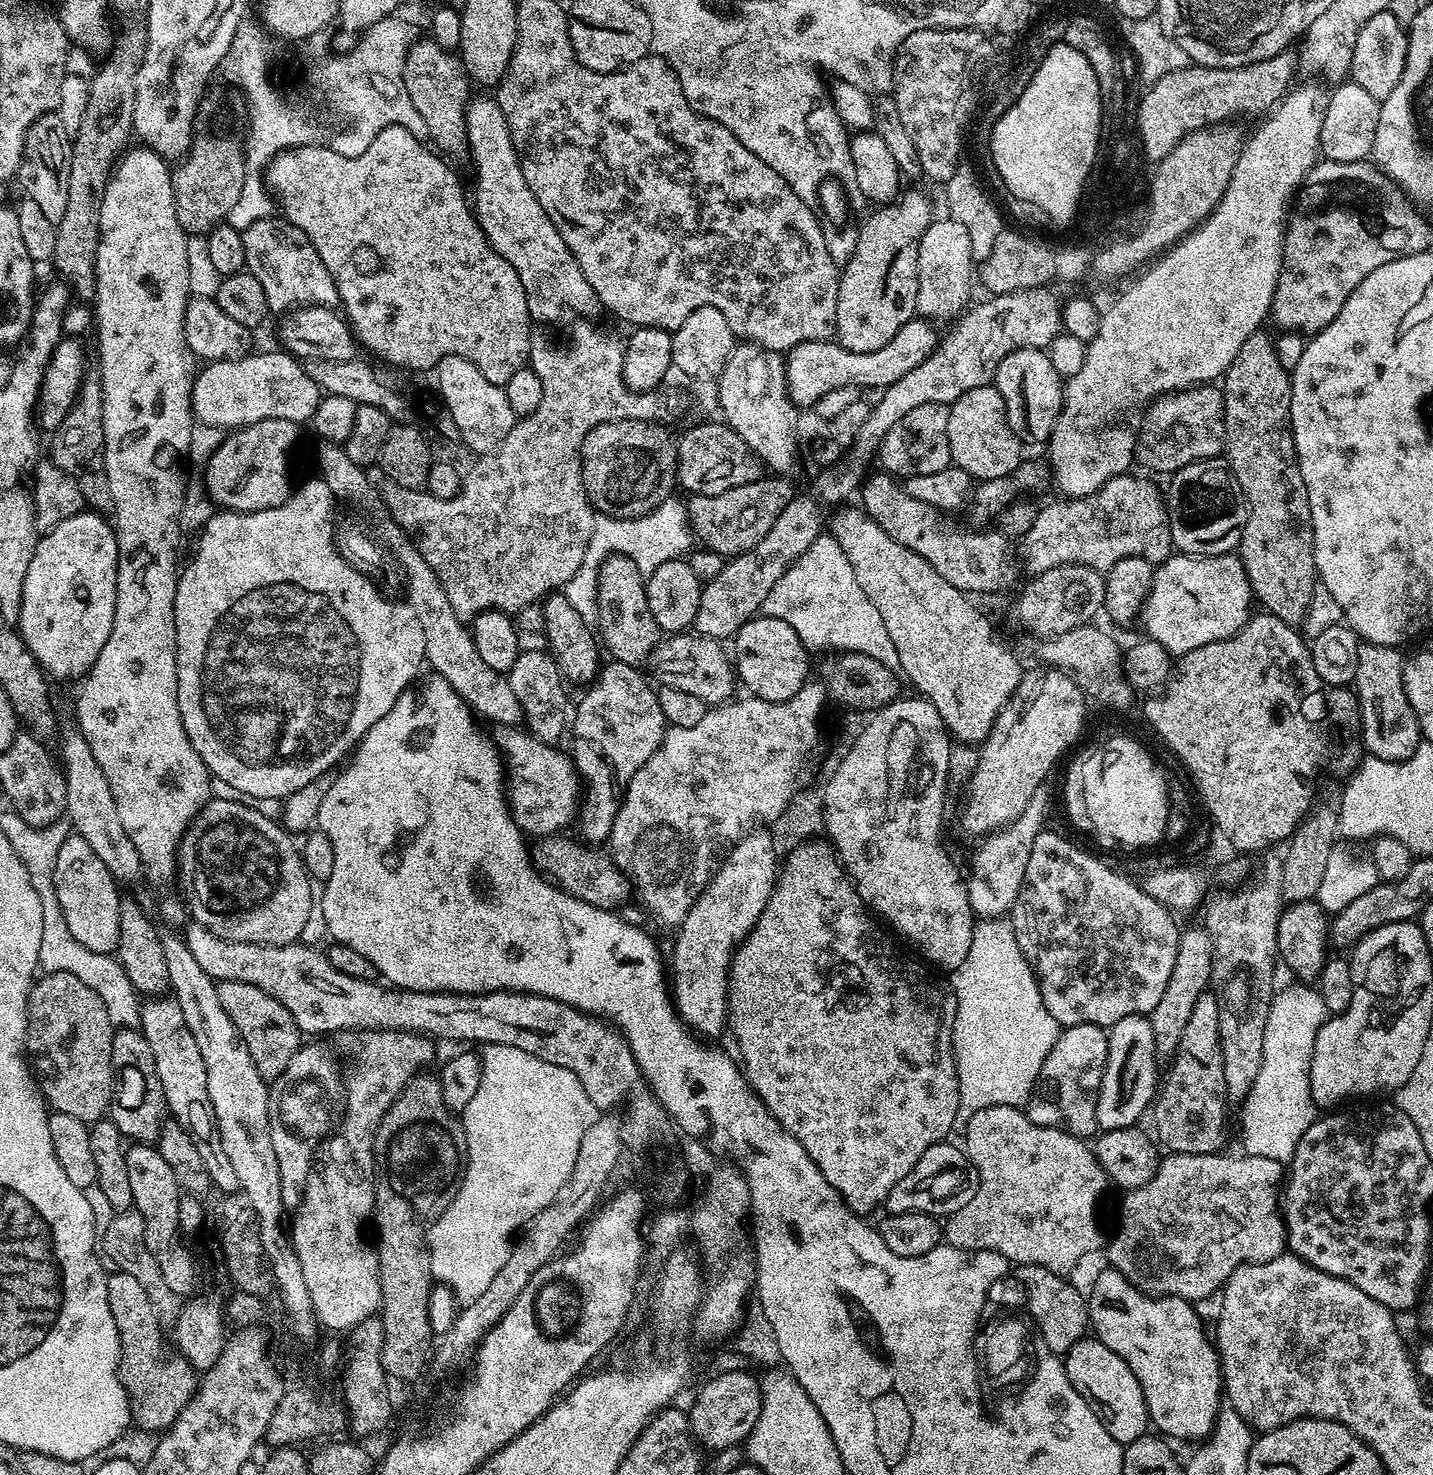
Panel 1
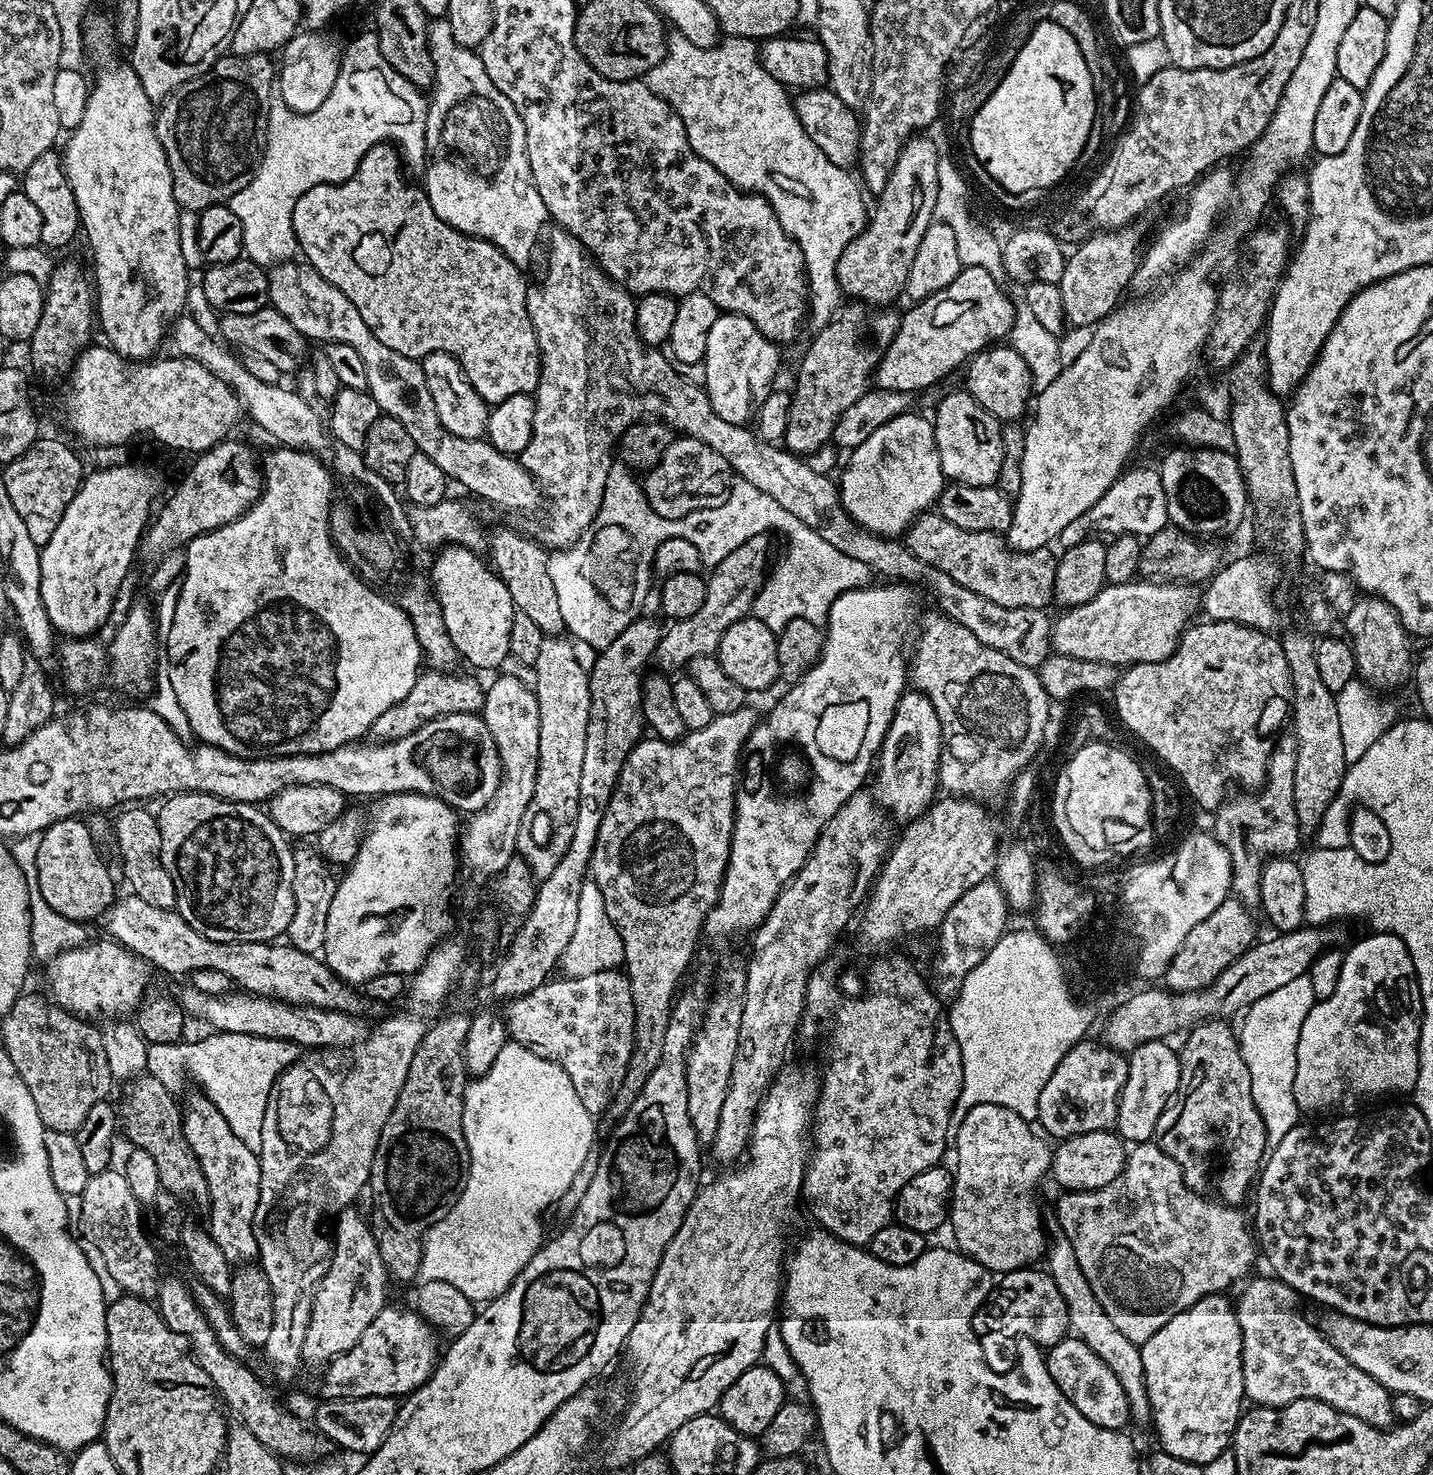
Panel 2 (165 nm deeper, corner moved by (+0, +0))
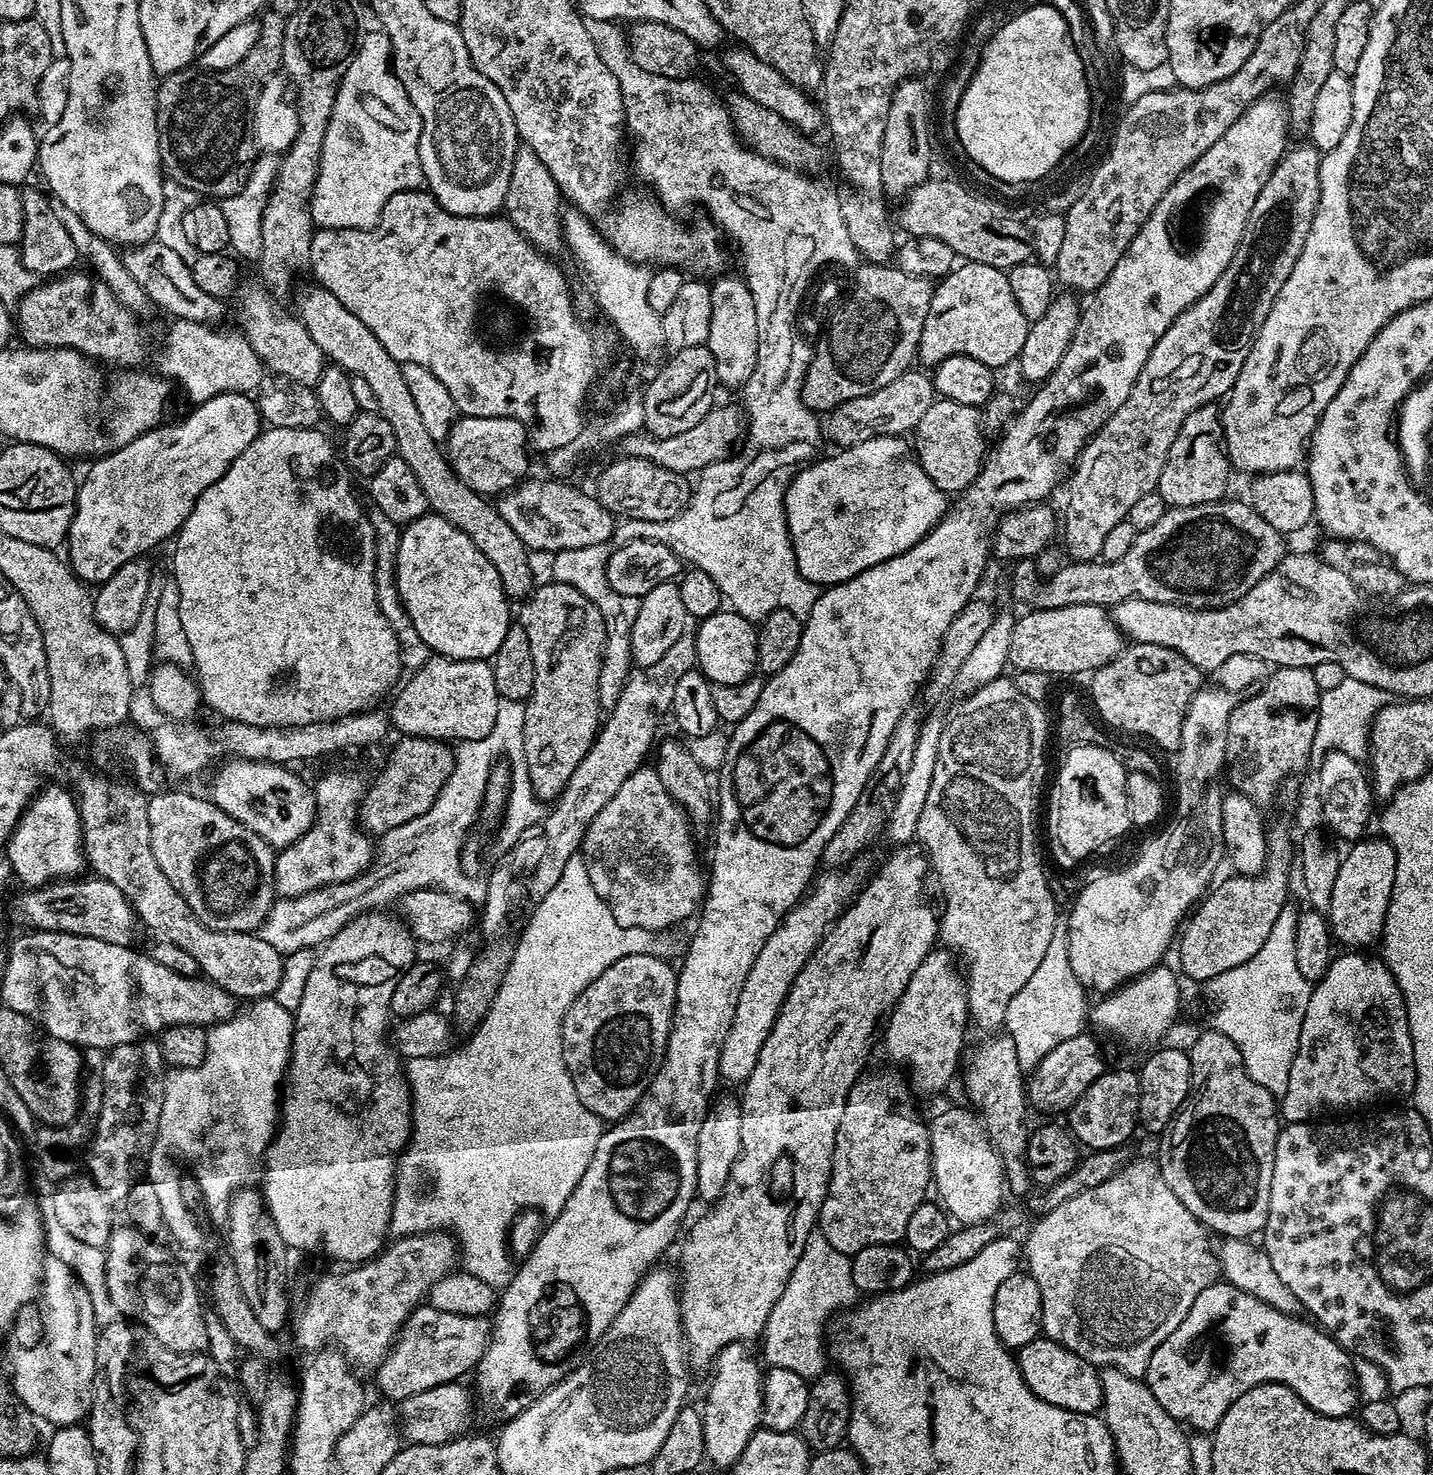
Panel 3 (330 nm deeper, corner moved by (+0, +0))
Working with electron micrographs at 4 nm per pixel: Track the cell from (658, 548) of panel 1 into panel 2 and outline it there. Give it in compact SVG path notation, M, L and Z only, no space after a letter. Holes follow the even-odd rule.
M613 463L611 470L608 472L606 478L606 490L602 494L602 504L598 510L598 514L594 518L591 526L582 534L582 538L578 538L576 544L572 544L566 551L552 550L548 552L548 569L550 570L550 579L554 585L554 591L558 594L558 607L562 610L562 622L565 629L570 633L581 645L589 644L590 647L596 648L595 650L603 650L606 646L610 646L610 642L614 642L614 638L618 638L618 634L622 634L622 630L626 630L626 626L630 626L630 622L634 622L641 615L640 607L644 604L644 599L648 596L648 587L652 584L652 576L654 577L654 565L656 563L656 551L662 542L676 536L676 529L672 526L665 526L663 523L658 522L656 511L654 511L648 504L648 499L644 496L644 489L635 480L629 469L623 463Z

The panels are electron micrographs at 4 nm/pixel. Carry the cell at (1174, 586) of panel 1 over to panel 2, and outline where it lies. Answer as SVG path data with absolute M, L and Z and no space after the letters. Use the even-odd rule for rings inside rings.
M1138 578L1125 584L1108 584L1096 595L1077 608L1061 611L1052 625L1052 648L1055 654L1070 658L1086 659L1091 662L1110 663L1117 666L1131 666L1146 662L1164 661L1172 656L1184 632L1186 621L1198 606L1198 596L1186 582L1150 581Z

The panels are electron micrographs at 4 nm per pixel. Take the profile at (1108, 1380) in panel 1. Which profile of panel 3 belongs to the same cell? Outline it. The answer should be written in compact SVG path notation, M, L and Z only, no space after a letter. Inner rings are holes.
M1047 1338L1026 1342L1026 1346L1018 1349L1018 1367L1024 1384L1042 1398L1042 1402L1071 1412L1096 1414L1101 1411L1104 1395L1097 1365L1078 1358L1078 1354L1066 1350L1066 1346Z

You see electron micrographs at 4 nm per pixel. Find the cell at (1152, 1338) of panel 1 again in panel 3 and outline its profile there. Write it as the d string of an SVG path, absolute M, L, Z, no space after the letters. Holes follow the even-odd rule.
M1211 1284L1202 1290L1202 1294L1198 1294L1198 1298L1194 1298L1194 1306L1190 1306L1186 1318L1182 1318L1178 1330L1174 1330L1174 1334L1170 1334L1170 1338L1166 1338L1166 1342L1152 1352L1147 1386L1154 1398L1162 1402L1166 1414L1189 1429L1196 1428L1192 1430L1200 1434L1208 1434L1216 1429L1222 1414L1226 1414L1226 1410L1230 1410L1230 1406L1242 1398L1246 1390L1259 1384L1285 1384L1318 1414L1352 1416L1358 1404L1356 1376L1352 1373L1353 1357L1323 1328L1307 1319L1300 1319L1299 1315L1288 1316L1285 1312L1274 1310L1274 1306L1266 1306L1266 1302L1238 1290L1233 1284Z

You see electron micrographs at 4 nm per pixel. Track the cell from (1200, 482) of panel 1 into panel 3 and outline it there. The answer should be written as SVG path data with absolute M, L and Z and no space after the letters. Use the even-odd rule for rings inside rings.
M1210 403L1194 410L1194 414L1190 414L1186 422L1182 422L1182 430L1178 430L1178 438L1174 438L1174 446L1170 446L1166 466L1162 466L1162 478L1158 489L1168 508L1214 504L1229 495L1230 461L1224 443L1222 412L1216 407L1215 403Z

